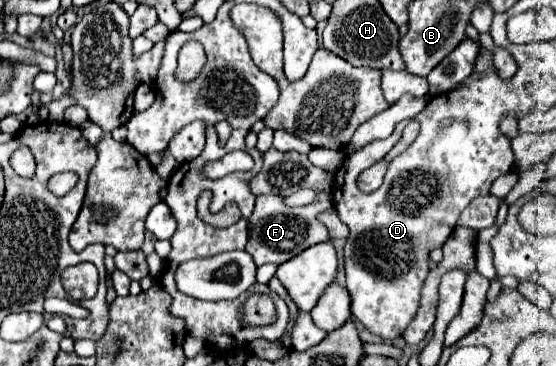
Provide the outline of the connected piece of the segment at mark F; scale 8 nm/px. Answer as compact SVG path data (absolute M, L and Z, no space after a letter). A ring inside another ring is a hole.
M322 190L318 198L300 208L290 208L282 202L280 196L258 196L254 214L250 216L250 238L246 244L248 254L252 254L256 266L262 264L282 264L284 260L294 258L302 250L306 250L312 244L326 242L328 230L316 220L316 214L322 210L328 210L332 206L332 194L328 190Z

